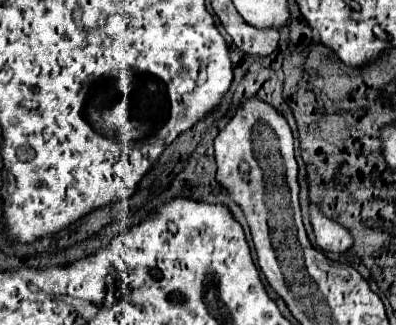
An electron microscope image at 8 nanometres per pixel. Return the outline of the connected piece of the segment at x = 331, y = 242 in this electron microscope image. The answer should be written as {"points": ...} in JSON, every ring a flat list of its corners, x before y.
{"points":[[315,215,315,217,311,219,311,223,313,223,315,237,317,237,317,245,319,245,325,253,343,255,343,253,347,253,347,251,353,247,353,237,351,237,351,233,349,233,343,225,331,221,329,217,325,217,325,215]]}

